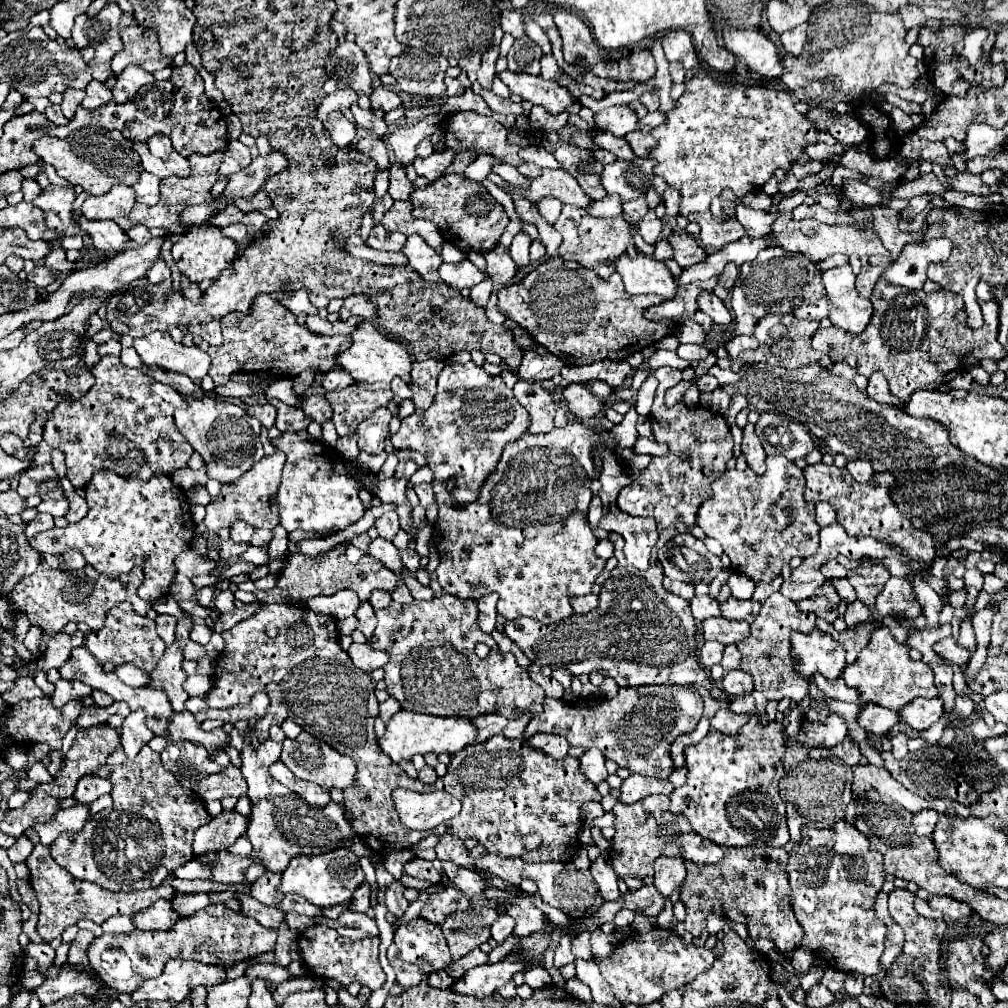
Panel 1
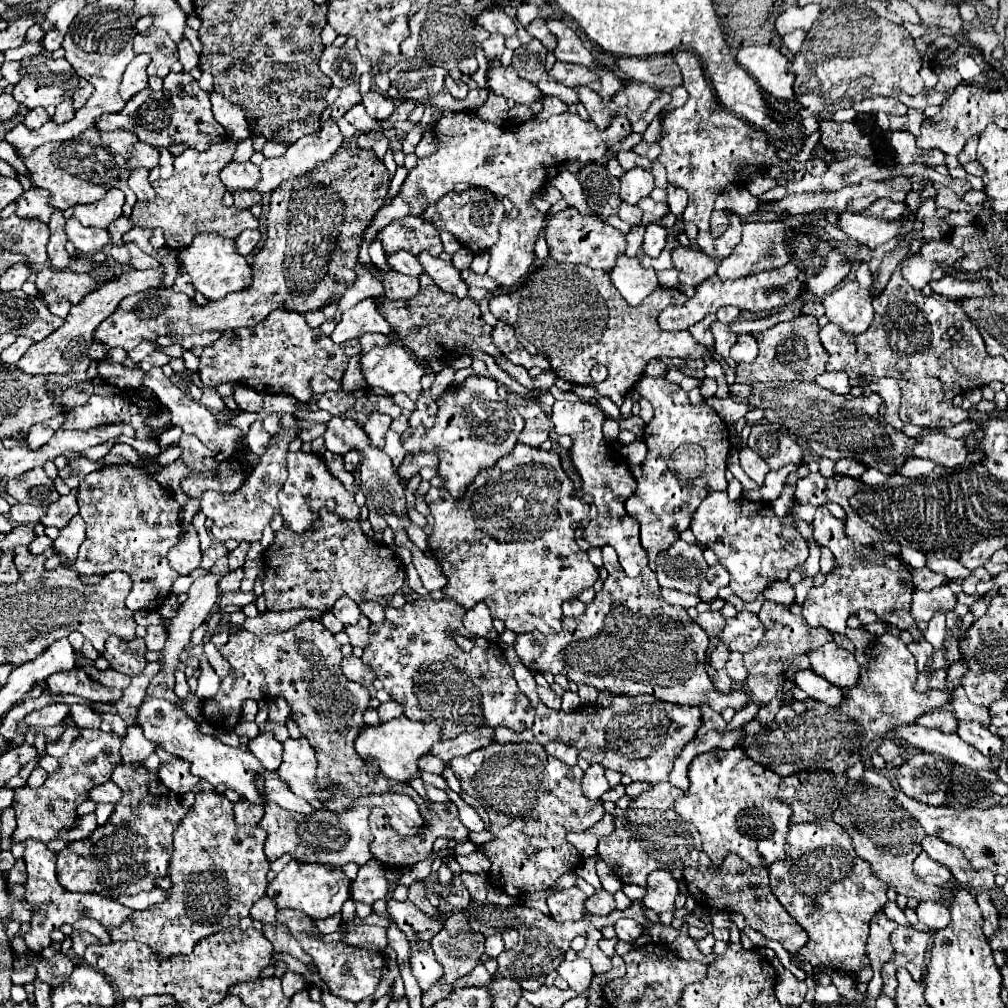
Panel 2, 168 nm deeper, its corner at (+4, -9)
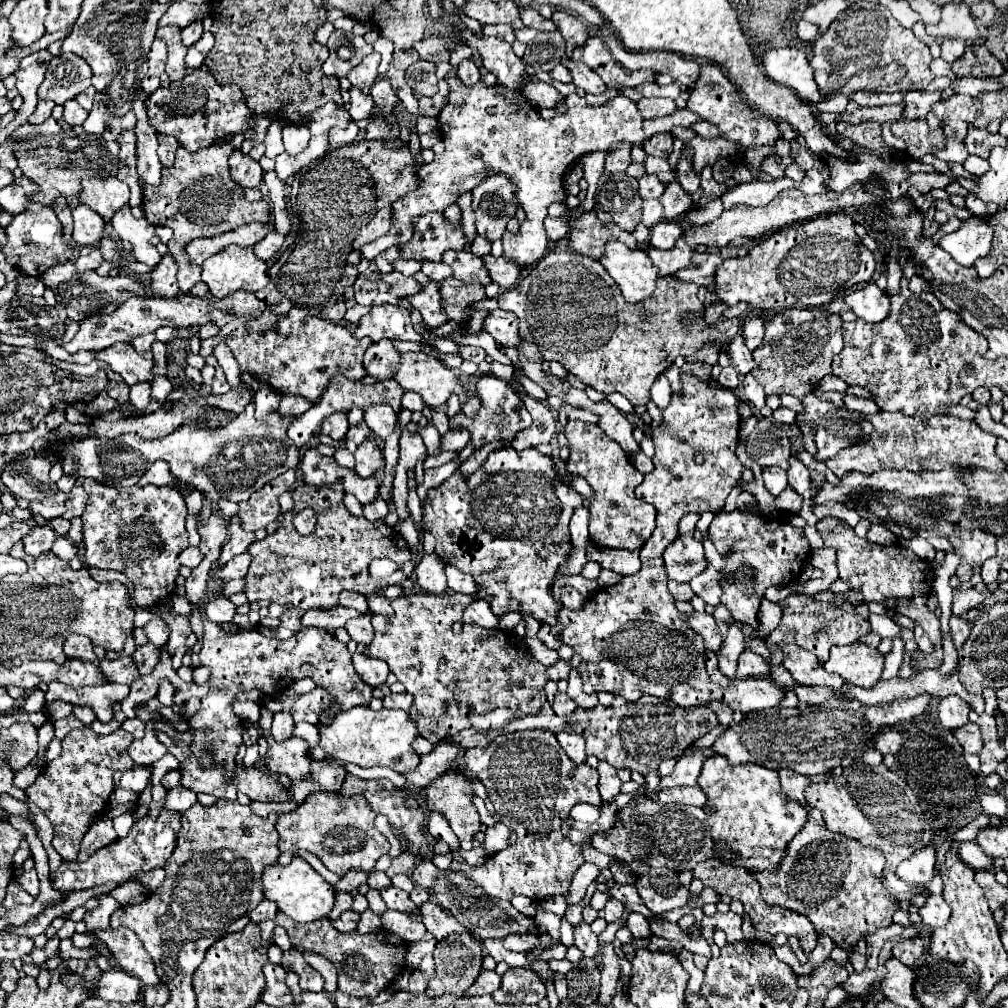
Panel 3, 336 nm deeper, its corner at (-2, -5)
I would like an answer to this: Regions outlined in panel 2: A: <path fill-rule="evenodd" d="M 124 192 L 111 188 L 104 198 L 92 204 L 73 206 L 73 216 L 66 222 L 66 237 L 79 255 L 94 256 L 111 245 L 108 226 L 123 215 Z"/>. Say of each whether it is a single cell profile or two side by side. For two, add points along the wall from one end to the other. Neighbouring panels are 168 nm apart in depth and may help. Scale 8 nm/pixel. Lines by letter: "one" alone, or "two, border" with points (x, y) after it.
A: two, border (73, 216), (83, 225), (106, 229)

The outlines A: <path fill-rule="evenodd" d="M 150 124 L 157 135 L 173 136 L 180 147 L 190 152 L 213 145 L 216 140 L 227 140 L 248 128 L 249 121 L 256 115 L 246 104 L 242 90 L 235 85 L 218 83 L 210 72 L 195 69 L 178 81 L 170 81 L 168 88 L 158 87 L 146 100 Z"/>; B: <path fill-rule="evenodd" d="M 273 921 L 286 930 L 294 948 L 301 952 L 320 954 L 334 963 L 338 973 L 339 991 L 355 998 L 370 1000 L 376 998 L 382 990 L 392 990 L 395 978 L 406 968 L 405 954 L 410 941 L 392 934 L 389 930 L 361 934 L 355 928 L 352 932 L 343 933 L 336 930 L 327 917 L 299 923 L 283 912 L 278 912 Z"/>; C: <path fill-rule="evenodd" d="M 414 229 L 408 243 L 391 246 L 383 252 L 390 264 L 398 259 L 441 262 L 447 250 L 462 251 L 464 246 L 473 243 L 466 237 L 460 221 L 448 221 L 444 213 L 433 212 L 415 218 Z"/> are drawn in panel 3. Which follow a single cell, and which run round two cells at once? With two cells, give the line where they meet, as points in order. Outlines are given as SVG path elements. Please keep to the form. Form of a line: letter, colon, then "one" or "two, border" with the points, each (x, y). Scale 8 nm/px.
A: one
B: one
C: one

